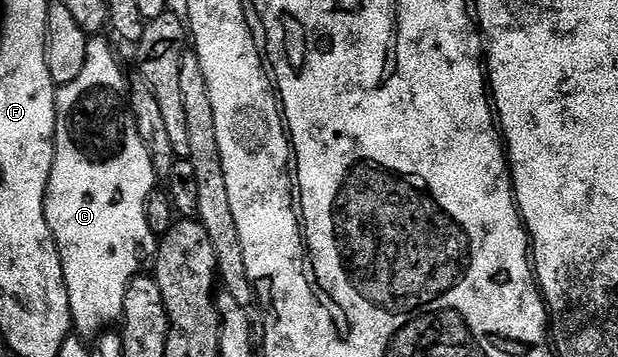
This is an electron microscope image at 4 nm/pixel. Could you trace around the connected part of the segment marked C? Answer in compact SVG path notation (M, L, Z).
M94 35L88 40L88 51L84 59L84 71L76 75L72 83L61 86L56 93L56 127L54 128L54 162L46 188L46 222L54 236L54 242L58 244L60 259L64 267L64 283L68 287L68 303L70 304L70 320L73 328L79 334L94 333L101 334L109 330L113 323L121 322L124 311L124 295L128 291L128 283L133 277L143 272L142 264L149 262L156 253L156 238L154 232L148 227L146 218L146 200L156 189L156 178L152 159L148 159L148 147L140 139L140 135L134 126L134 116L130 114L130 103L128 100L128 80L122 74L122 65L114 54L114 49L105 41L105 36Z

